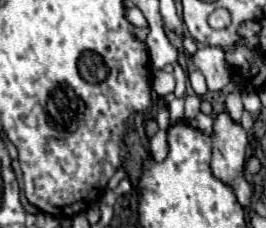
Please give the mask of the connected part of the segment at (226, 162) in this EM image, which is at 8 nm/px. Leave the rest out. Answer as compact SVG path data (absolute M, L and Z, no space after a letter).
M228 113L214 117L214 135L212 135L212 175L232 187L240 205L250 205L250 187L244 177L244 161L248 137L242 125L232 123Z

